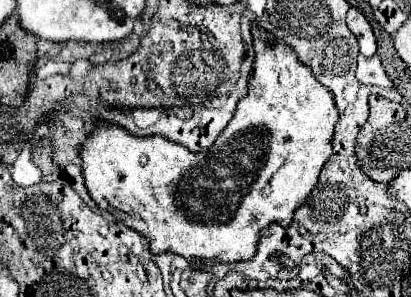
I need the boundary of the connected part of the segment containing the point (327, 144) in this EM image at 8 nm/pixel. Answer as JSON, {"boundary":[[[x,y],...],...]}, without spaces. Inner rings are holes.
{"boundary":[[[257,20],[251,22],[251,34],[253,34],[253,46],[255,46],[255,64],[253,64],[253,72],[249,76],[249,94],[245,98],[241,98],[241,102],[237,104],[235,116],[231,118],[231,122],[227,124],[227,128],[219,134],[219,138],[213,142],[213,146],[209,146],[205,152],[199,154],[187,154],[187,148],[181,144],[175,144],[163,136],[135,136],[129,130],[125,130],[119,124],[113,122],[105,122],[105,120],[97,120],[95,128],[91,134],[87,134],[87,138],[83,140],[81,148],[79,148],[79,158],[81,158],[81,172],[85,178],[85,186],[93,198],[93,202],[101,208],[107,210],[109,214],[113,214],[115,218],[119,218],[127,228],[137,230],[141,236],[145,236],[149,240],[149,248],[153,254],[161,254],[161,252],[175,252],[181,254],[183,258],[187,258],[189,262],[193,260],[203,260],[203,262],[211,262],[211,264],[227,264],[227,262],[237,262],[237,260],[251,260],[257,252],[257,240],[259,240],[259,230],[277,222],[281,226],[289,226],[293,220],[293,212],[295,208],[301,206],[301,202],[305,202],[305,198],[311,194],[311,190],[317,186],[317,178],[319,172],[323,168],[323,164],[329,160],[331,156],[331,138],[335,132],[335,124],[339,120],[339,110],[335,106],[333,94],[329,88],[325,88],[313,74],[313,70],[309,70],[309,66],[305,66],[299,56],[295,54],[293,48],[289,48],[289,44],[285,44],[283,40],[277,42],[269,42],[265,40],[267,32],[259,26]]]}

